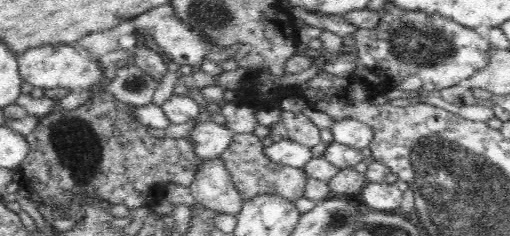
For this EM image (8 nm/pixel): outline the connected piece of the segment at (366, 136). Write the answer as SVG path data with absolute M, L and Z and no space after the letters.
M354 118L335 121L330 129L334 142L359 150L369 147L374 137L372 126Z

